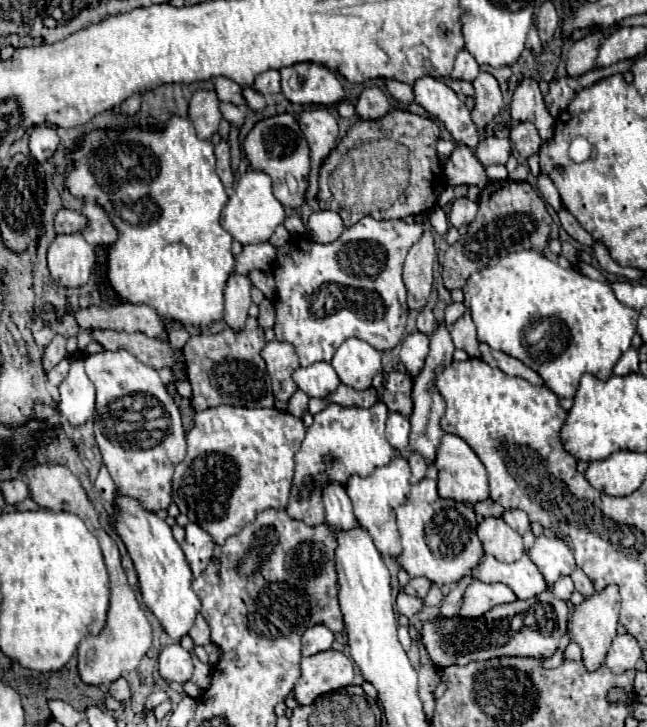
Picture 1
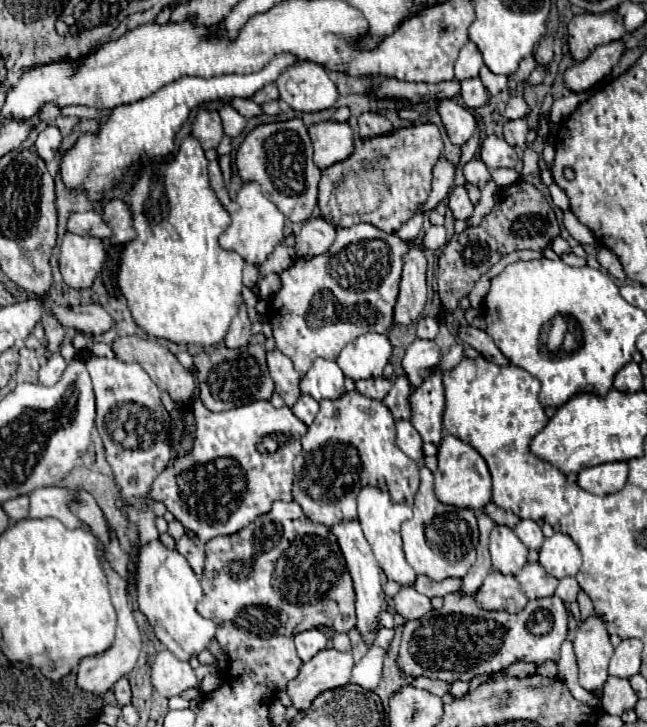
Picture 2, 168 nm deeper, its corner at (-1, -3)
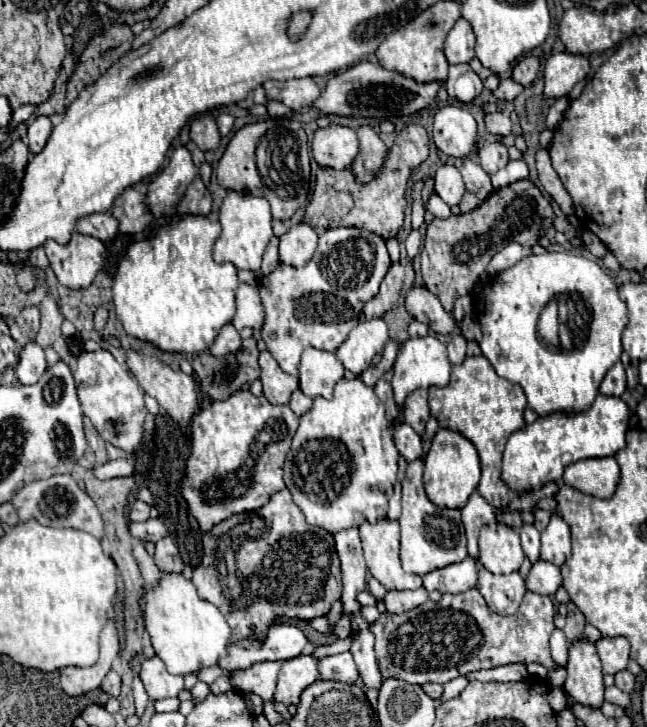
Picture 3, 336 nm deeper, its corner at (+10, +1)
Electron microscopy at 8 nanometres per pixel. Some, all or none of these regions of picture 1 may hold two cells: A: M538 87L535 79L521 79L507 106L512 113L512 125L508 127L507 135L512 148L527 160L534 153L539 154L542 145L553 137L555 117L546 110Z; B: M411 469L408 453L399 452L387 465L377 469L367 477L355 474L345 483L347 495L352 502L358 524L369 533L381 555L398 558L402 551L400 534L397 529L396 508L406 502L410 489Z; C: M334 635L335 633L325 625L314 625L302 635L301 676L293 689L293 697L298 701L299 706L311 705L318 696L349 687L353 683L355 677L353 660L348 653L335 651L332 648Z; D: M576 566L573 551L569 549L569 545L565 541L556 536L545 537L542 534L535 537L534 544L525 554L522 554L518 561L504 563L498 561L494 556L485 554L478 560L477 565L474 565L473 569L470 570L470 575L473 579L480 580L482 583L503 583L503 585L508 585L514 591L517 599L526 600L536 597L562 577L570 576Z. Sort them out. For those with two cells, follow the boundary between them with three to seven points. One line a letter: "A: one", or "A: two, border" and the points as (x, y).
A: two, border (512, 123), (515, 121), (531, 122), (537, 128), (538, 134), (544, 142)
B: one
C: two, border (331, 648), (317, 652), (303, 658)
D: two, border (526, 552), (537, 569), (549, 586)

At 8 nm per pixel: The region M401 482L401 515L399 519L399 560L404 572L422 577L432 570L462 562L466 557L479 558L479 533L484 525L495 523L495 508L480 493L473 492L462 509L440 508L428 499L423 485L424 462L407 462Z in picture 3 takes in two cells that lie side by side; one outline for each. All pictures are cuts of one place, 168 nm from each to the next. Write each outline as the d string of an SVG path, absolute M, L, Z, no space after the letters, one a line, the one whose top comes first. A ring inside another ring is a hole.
M407 462L401 482L401 515L399 519L399 560L404 572L422 577L432 570L462 562L468 557L467 538L461 520L461 509L440 508L428 499L423 485L424 462Z
M473 492L468 503L461 509L461 520L467 538L468 557L479 558L479 533L484 525L495 523L495 508L488 504L480 493Z

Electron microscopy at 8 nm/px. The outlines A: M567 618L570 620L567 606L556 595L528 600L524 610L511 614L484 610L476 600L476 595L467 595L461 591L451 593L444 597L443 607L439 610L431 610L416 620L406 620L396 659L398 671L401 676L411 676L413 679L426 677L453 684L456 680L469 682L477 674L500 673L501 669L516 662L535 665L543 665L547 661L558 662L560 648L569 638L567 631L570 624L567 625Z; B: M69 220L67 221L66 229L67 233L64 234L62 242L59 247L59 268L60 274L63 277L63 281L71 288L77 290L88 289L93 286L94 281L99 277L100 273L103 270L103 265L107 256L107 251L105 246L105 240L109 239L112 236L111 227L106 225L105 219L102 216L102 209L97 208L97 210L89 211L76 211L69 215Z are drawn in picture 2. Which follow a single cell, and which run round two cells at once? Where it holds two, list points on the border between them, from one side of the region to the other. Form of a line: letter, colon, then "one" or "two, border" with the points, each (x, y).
A: one
B: two, border (68, 231), (79, 235), (95, 236), (104, 241)

